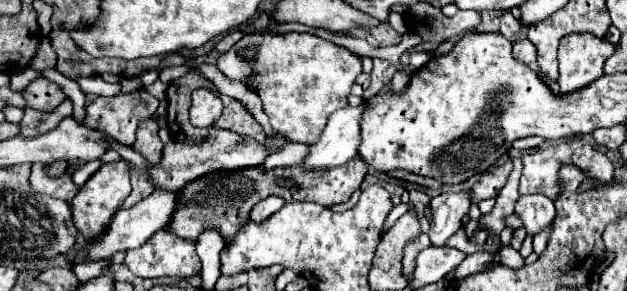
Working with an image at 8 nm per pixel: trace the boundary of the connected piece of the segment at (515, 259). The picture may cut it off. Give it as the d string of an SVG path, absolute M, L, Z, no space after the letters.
M502 246L500 248L500 262L506 264L506 266L512 266L512 268L518 268L518 266L524 266L524 258L520 256L518 250L514 250L512 246Z

